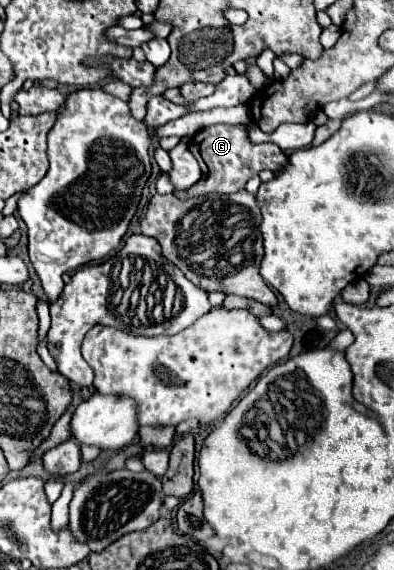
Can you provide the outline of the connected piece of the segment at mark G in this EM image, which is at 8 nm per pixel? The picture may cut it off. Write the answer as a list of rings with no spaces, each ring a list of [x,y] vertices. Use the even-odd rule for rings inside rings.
[[[212,124],[208,128],[202,128],[198,134],[192,136],[188,142],[188,148],[192,150],[194,158],[198,160],[202,168],[202,178],[194,186],[190,186],[184,192],[178,192],[176,196],[186,200],[192,196],[200,194],[210,194],[210,192],[220,192],[220,194],[232,194],[238,190],[244,190],[244,184],[250,176],[258,174],[260,170],[272,170],[276,172],[280,166],[286,166],[286,156],[280,150],[280,146],[272,142],[264,144],[254,144],[248,138],[248,124]]]

